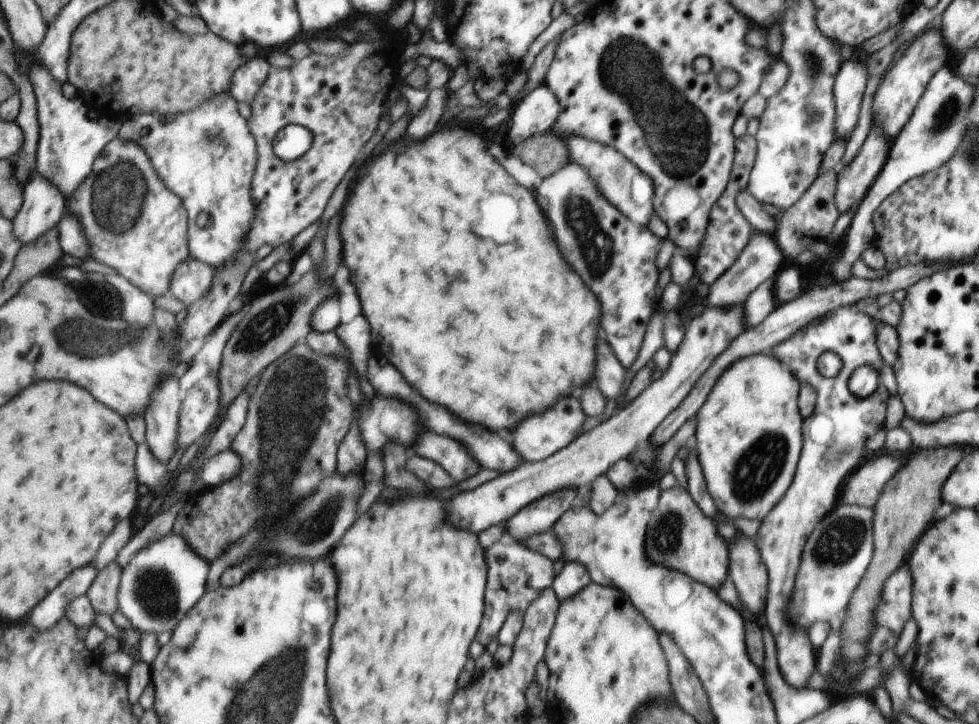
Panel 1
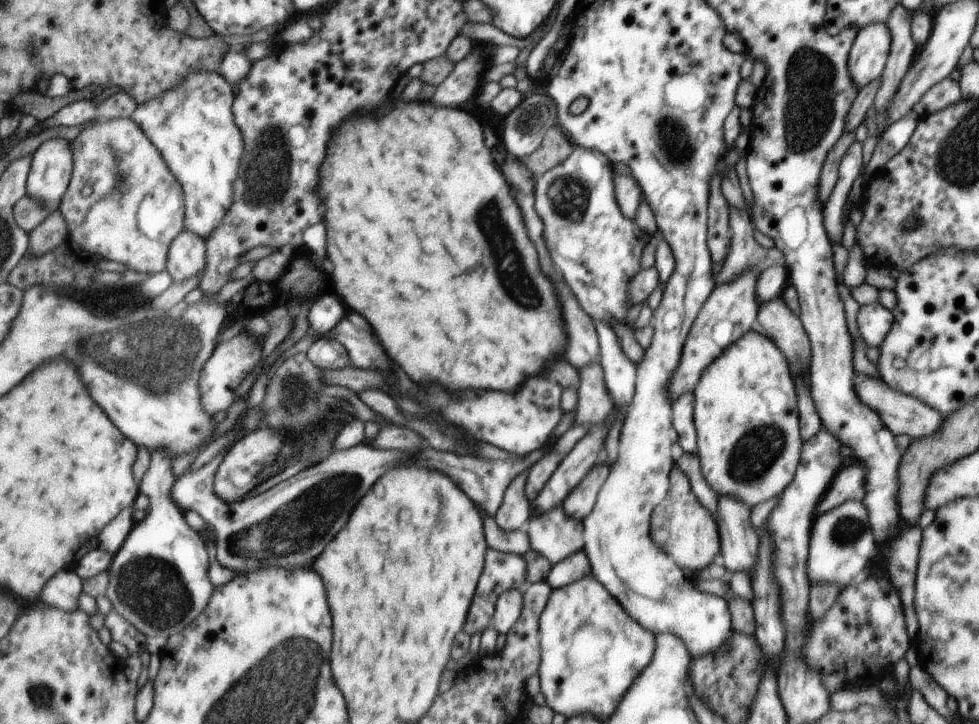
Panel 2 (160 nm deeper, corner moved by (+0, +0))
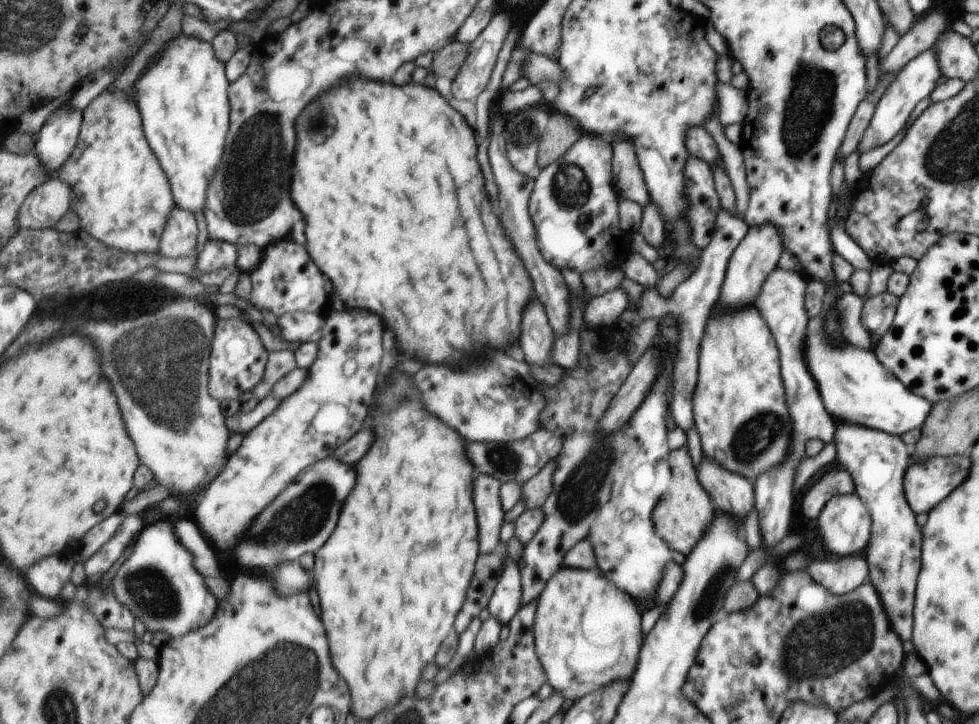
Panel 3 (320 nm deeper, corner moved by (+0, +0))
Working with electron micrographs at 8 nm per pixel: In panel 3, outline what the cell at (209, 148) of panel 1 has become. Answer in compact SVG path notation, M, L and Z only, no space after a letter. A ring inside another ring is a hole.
M182 32L167 42L153 64L155 66L149 66L135 84L137 104L145 116L145 134L172 181L179 208L191 214L205 214L209 206L209 186L220 171L232 130L232 82L213 44Z

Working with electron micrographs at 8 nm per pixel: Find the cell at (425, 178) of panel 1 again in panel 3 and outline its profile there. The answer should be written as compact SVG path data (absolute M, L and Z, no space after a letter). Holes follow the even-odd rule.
M371 79L353 80L353 84L341 84L341 88L333 88L333 92L327 92L325 96L321 96L321 100L315 100L315 104L305 108L301 120L297 120L297 132L301 132L301 144L297 144L297 176L293 176L293 202L299 204L301 212L305 212L307 249L316 265L329 276L329 280L335 282L337 292L341 292L343 300L353 304L351 308L385 312L389 328L395 332L401 348L413 352L415 356L419 354L419 360L429 364L449 360L459 362L465 356L477 356L483 348L495 348L495 344L497 348L505 348L517 340L519 314L531 298L533 290L521 266L521 260L515 256L511 242L503 236L499 220L491 212L491 204L487 202L487 196L483 192L483 176L475 160L477 146L471 128L461 118L461 114L455 112L435 89L411 80L401 86Z

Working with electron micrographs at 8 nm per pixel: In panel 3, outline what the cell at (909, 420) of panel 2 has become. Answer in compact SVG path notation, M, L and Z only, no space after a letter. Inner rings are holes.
M832 284L823 295L823 310L813 316L805 328L803 338L803 356L805 368L817 384L819 396L823 400L825 412L833 420L853 420L853 424L869 424L891 436L901 436L913 429L921 428L931 412L930 403L924 397L909 392L896 376L887 372L877 360L873 350L857 348L856 345L833 342L823 330L824 313L842 291Z

